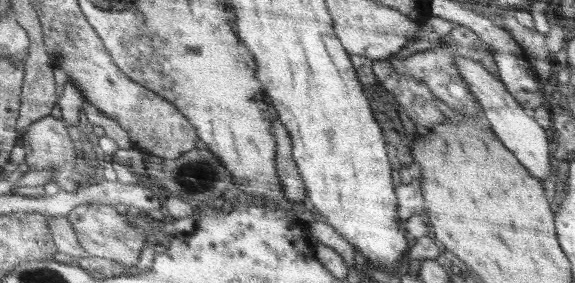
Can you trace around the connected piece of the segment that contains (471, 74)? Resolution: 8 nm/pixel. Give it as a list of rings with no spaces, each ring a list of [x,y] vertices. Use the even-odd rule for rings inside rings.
[[[456,55],[456,66],[458,72],[467,80],[471,86],[471,93],[474,93],[483,108],[486,119],[492,124],[492,133],[499,141],[511,151],[512,154],[522,163],[539,181],[546,181],[552,173],[552,161],[550,161],[550,139],[546,131],[535,121],[528,117],[522,106],[516,101],[515,96],[507,89],[502,79],[495,75],[488,75],[488,69],[480,65],[478,61],[472,61],[468,57]]]

